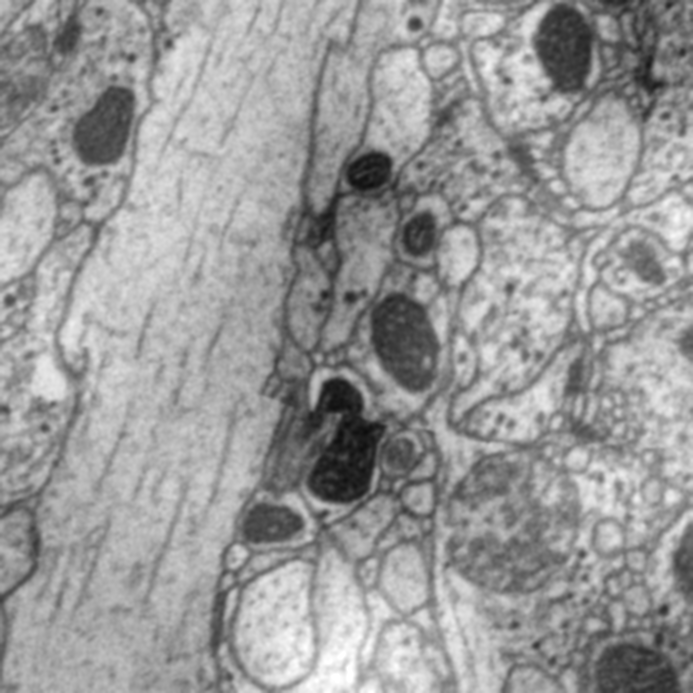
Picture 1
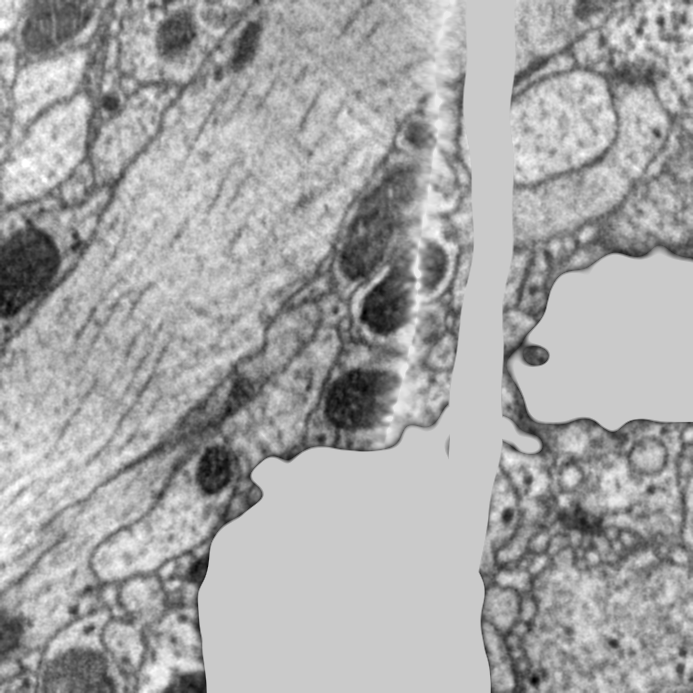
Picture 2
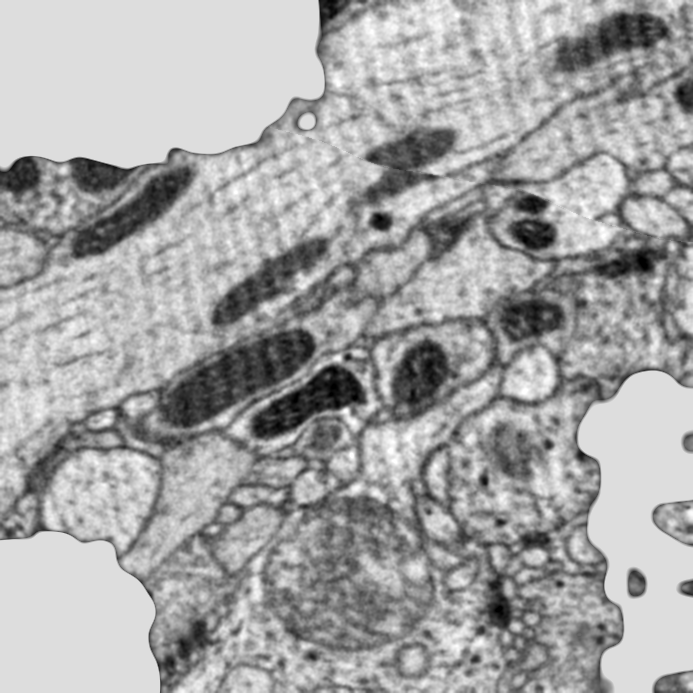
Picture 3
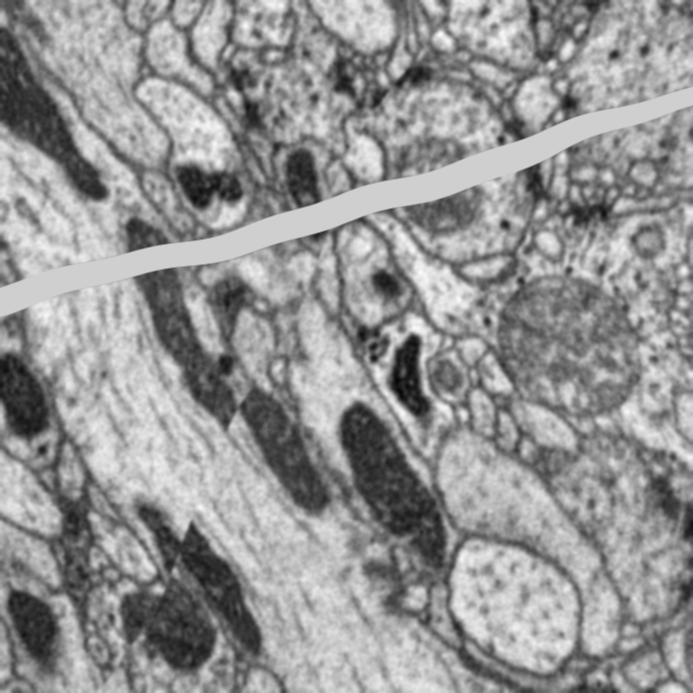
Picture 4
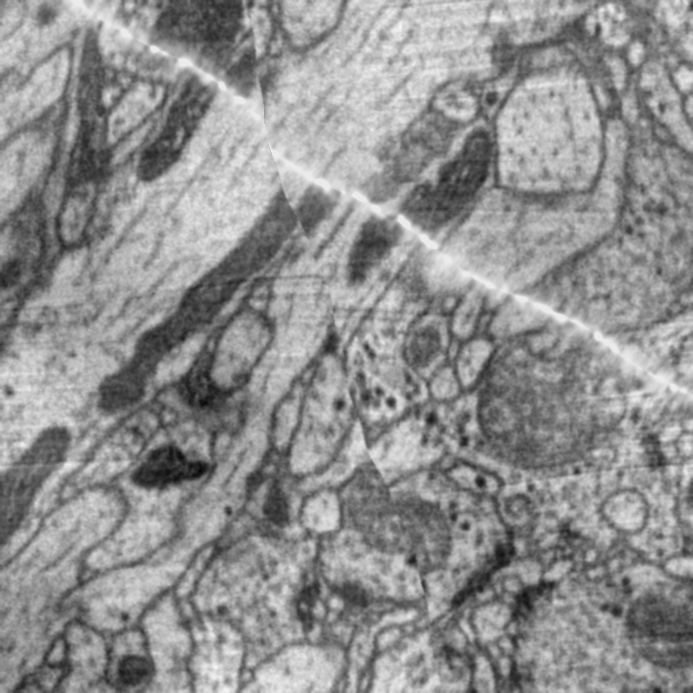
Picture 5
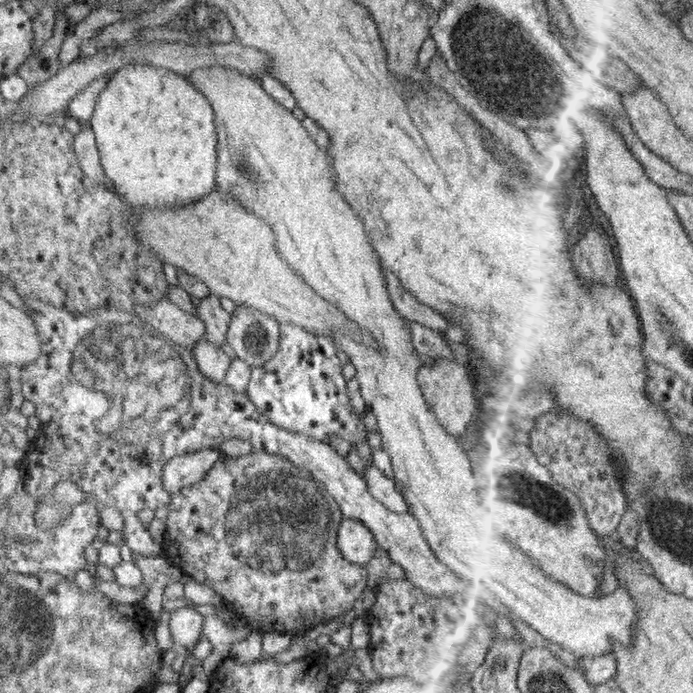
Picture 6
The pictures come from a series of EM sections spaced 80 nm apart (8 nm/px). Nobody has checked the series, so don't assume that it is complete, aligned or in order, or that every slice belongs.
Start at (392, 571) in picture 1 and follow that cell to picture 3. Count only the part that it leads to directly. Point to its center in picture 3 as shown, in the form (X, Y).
(238, 542)

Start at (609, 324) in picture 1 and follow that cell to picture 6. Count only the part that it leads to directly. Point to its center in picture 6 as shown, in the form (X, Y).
(186, 627)

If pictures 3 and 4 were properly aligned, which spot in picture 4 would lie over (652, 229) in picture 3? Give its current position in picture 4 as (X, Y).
(215, 49)

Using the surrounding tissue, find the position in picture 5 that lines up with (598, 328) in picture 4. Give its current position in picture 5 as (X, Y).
(586, 418)

